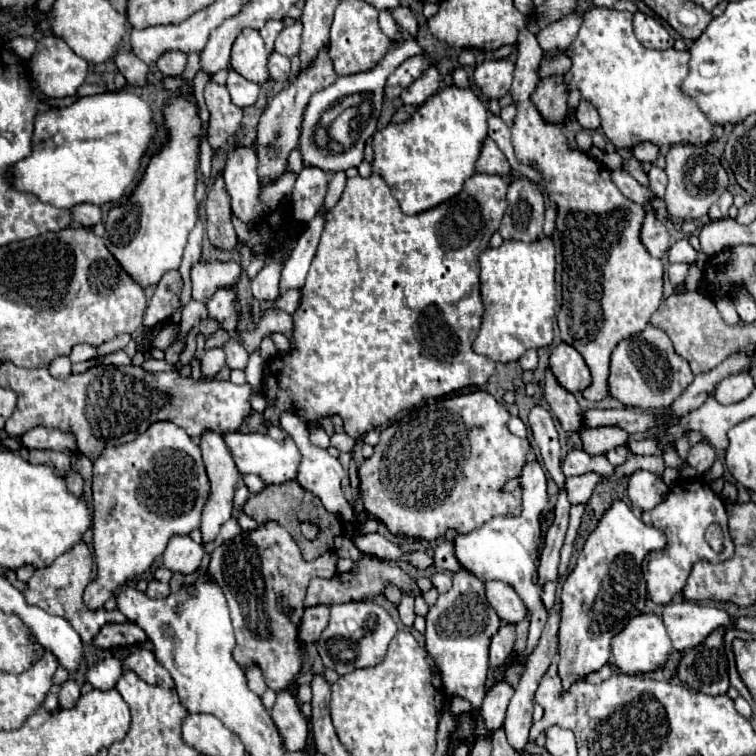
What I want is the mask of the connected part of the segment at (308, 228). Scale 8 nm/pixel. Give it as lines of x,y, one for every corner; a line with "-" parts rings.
322,206
316,216
304,226
304,232
300,234
294,250
290,252
284,270
282,270
282,278
280,278
280,290
286,292
290,288
302,288
310,262
316,254
318,242
320,242
320,234
324,230
324,222
326,222
326,208

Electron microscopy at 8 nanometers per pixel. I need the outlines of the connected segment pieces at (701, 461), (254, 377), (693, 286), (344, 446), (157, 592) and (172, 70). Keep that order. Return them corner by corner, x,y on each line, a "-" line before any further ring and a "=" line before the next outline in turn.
698,442
694,446
690,446
690,452
688,452
688,464
698,470
700,474
704,474
716,460
716,454
714,454
714,448
708,444
708,442
=
258,352
250,354
247,367
244,370
246,382
256,388
262,382
263,371
264,360
260,358
260,354
=
692,264
692,266
688,268
686,280
684,280
684,288
686,288
686,290
698,290
700,278
702,278
702,270
700,270
696,264
=
336,432
334,436
332,436
332,446
334,448
338,448
340,452
352,452
352,448
356,446
356,440
354,438
350,438
348,434
344,434
344,432
=
150,580
150,582
148,582
146,596
150,596
150,598
166,598
168,594
170,594
168,584
162,584
162,582
158,582
158,580
=
166,52
164,56
160,56
156,66
164,76
178,76
186,68
186,54
184,52

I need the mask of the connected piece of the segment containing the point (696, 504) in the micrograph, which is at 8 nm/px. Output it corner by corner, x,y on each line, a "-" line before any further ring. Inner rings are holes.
682,480
678,484
674,484
668,492
668,496
654,508
648,512
642,512
642,520
650,526
656,526
658,530
662,530
668,538
666,546
662,550
650,552
644,562
642,562
642,572
646,578
648,598
654,600
656,604
668,604
678,592
682,592
690,570
694,566
694,562
698,560
708,560
708,562
724,562
734,554
734,544
728,536
728,526
726,526
726,510
724,510
724,502
720,500
718,494
712,492
712,488
704,482
704,480
-
718,522
724,530
724,552
716,554
710,544
704,540
704,532
706,528

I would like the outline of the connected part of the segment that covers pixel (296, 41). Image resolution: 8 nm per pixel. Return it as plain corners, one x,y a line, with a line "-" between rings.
294,22
292,26
286,26
278,38
276,38
276,52
280,52
282,56
296,56
300,50
300,36
302,36
302,24

